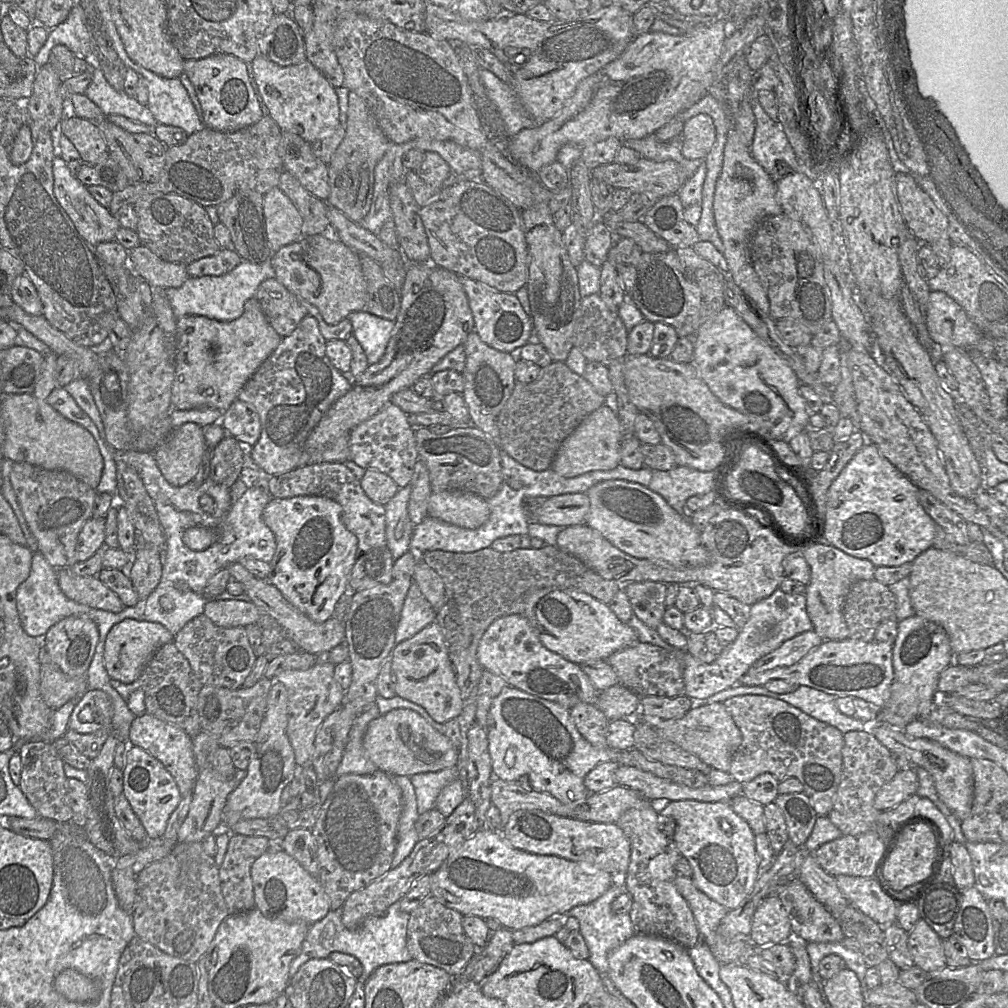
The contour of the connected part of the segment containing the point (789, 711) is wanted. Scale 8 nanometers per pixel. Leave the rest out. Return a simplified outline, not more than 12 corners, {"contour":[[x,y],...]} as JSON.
{"contour":[[733,696],[728,774],[794,777],[827,816],[844,734],[785,701]]}

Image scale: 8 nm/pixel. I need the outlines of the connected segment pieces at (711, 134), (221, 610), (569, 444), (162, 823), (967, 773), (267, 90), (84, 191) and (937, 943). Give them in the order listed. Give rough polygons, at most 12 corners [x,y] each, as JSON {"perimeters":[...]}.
{"perimeters":[[[698,114],[681,133],[681,153],[704,160],[716,139],[711,117]],[[208,600],[203,613],[215,625],[256,624],[252,601]],[[602,405],[561,443],[564,478],[621,462],[620,423]],[[129,745],[123,795],[147,838],[163,839],[181,802],[177,783]],[[873,723],[890,751],[930,773],[939,798],[960,821],[970,815],[970,758],[936,741]],[[262,55],[253,75],[282,132],[313,143],[340,126],[335,88],[308,60]],[[60,156],[53,191],[78,233],[95,248],[115,240],[117,217],[98,203]],[[923,919],[907,941],[925,972],[947,966],[943,939]]]}

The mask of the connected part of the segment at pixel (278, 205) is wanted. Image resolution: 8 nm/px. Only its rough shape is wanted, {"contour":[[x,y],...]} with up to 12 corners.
{"contour":[[279,187],[264,194],[272,254],[303,237],[302,216]]}

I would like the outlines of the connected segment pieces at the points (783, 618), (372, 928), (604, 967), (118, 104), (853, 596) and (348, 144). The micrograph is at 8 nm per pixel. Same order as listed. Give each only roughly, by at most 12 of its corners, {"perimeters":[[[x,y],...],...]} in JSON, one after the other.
{"perimeters":[[[777,588],[754,603],[712,663],[685,652],[695,703],[740,682],[758,659],[813,629],[806,597]],[[392,904],[354,930],[342,907],[310,925],[290,979],[333,952],[360,961],[363,983],[380,966],[413,959],[410,914]],[[622,879],[601,897],[563,915],[578,920],[588,961],[608,975],[608,953],[636,934],[629,913],[612,902]],[[94,55],[84,95],[104,116],[121,115],[155,129],[148,107],[105,79]],[[876,579],[855,582],[843,606],[849,637],[875,640],[897,619],[895,595]],[[349,91],[327,203],[359,223],[390,143]]]}

